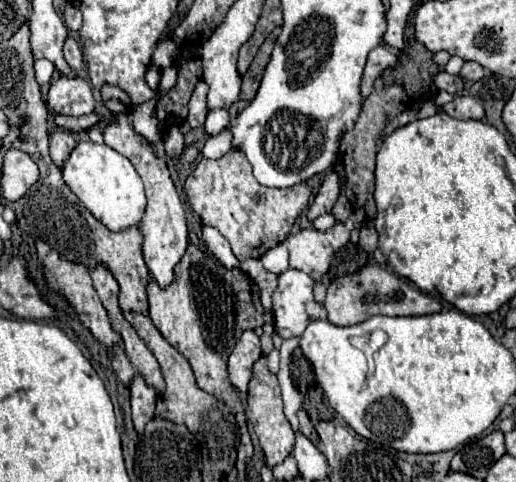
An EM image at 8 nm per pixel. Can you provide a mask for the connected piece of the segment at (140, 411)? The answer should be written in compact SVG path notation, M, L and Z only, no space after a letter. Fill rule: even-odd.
M136 376L130 386L130 396L132 396L132 420L134 428L138 434L144 432L146 422L154 418L154 406L156 406L156 392L152 386L144 382L142 376Z

